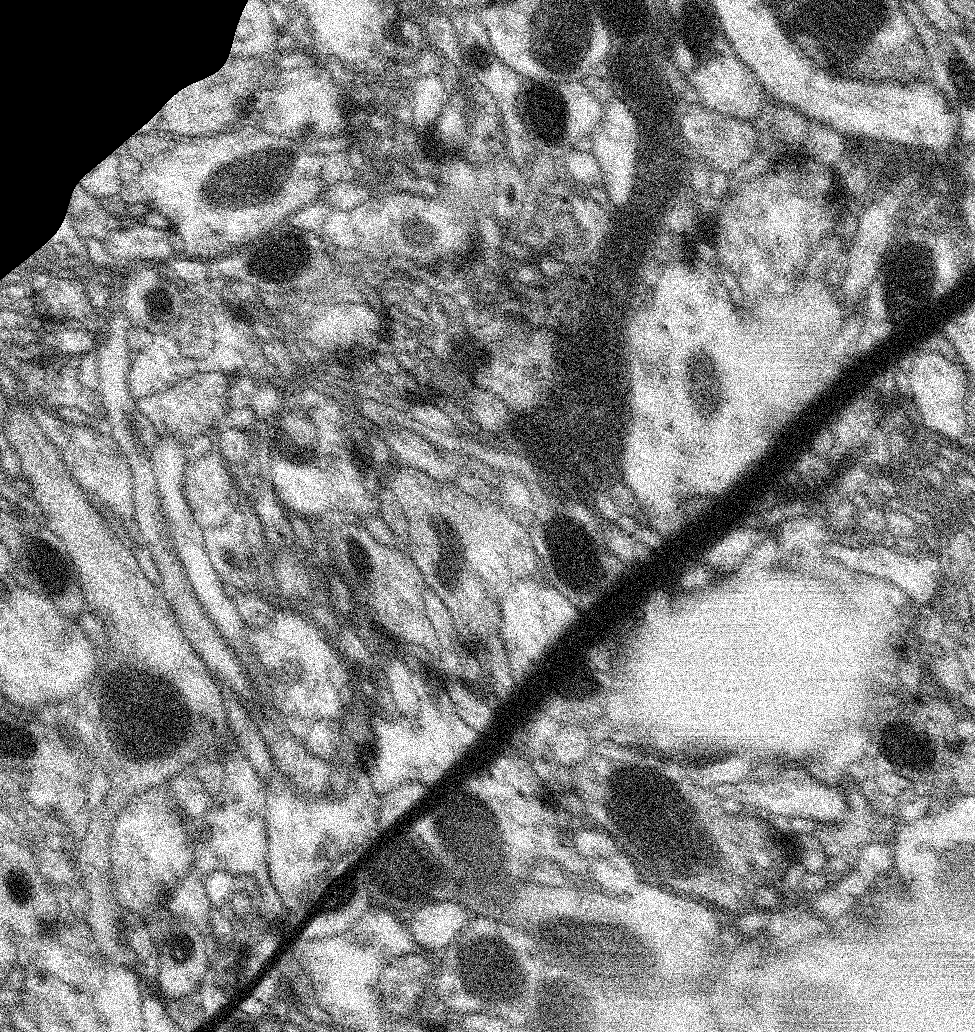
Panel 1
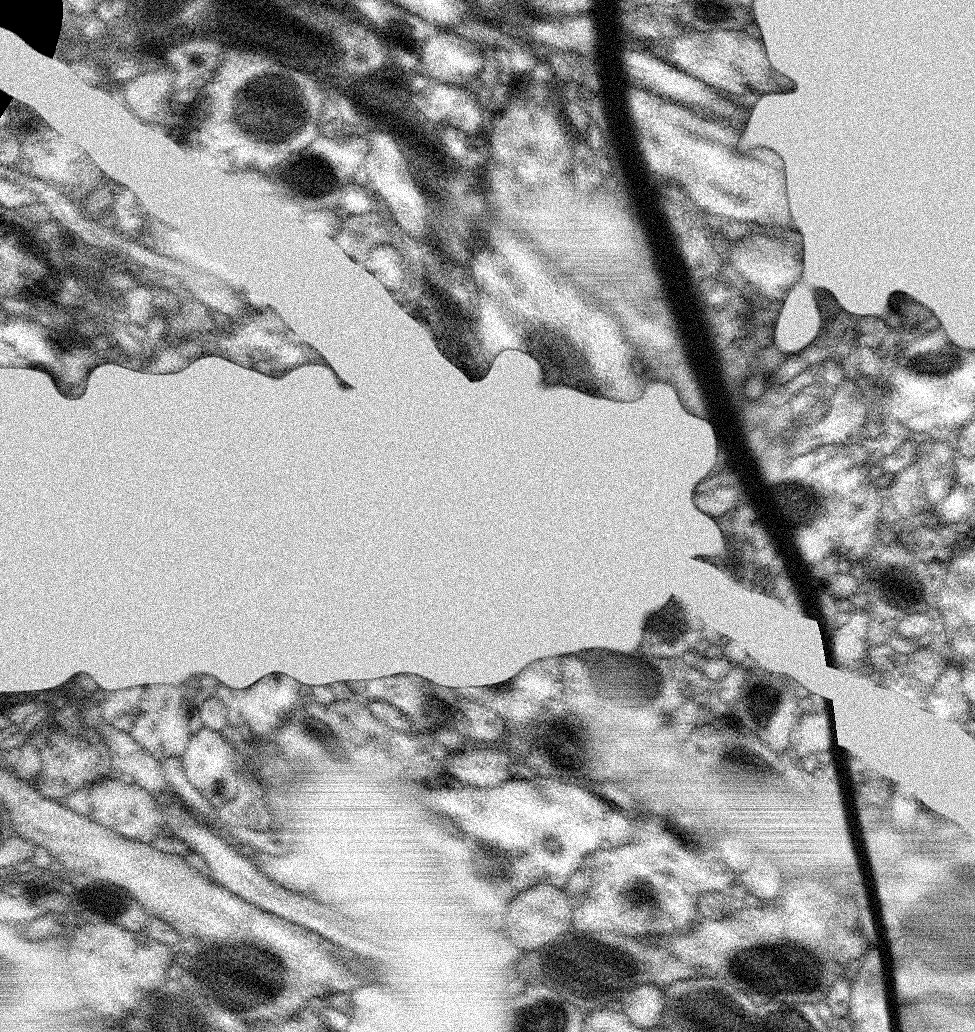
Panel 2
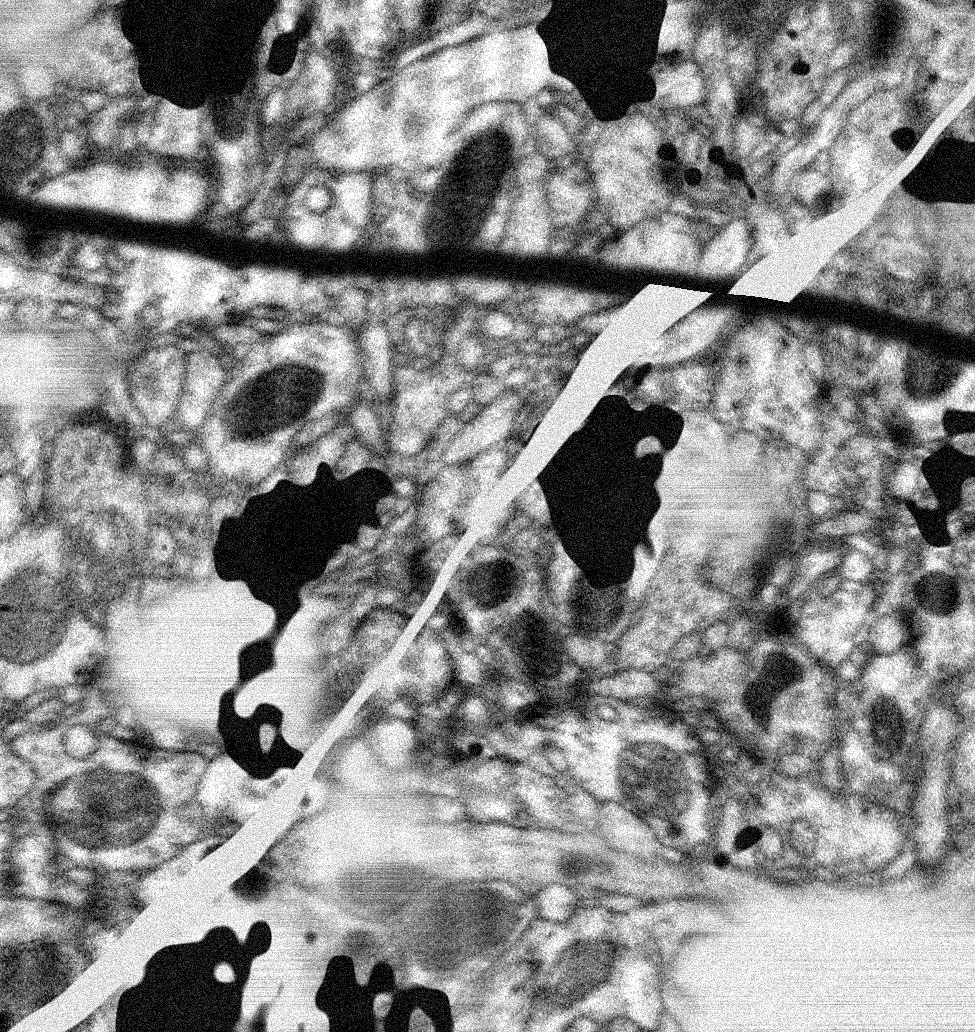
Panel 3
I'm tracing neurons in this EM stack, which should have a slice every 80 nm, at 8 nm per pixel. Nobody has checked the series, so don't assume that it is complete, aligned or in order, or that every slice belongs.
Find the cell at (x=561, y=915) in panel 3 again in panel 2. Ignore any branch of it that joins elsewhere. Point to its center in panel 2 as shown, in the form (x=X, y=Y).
(x=644, y=1006)

